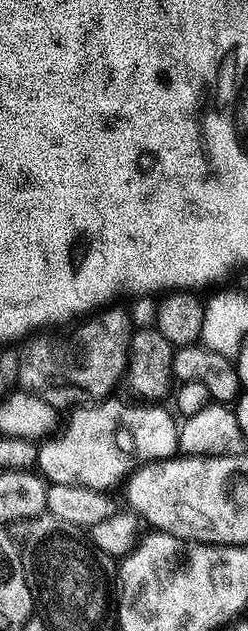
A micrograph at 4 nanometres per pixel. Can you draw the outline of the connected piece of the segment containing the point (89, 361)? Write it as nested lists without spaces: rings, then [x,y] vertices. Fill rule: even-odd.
[[[118,304],[107,305],[77,324],[50,328],[27,337],[18,350],[21,389],[59,408],[77,408],[111,397],[115,393],[114,385],[123,381],[129,367],[130,341],[136,331],[129,312],[114,305]]]

